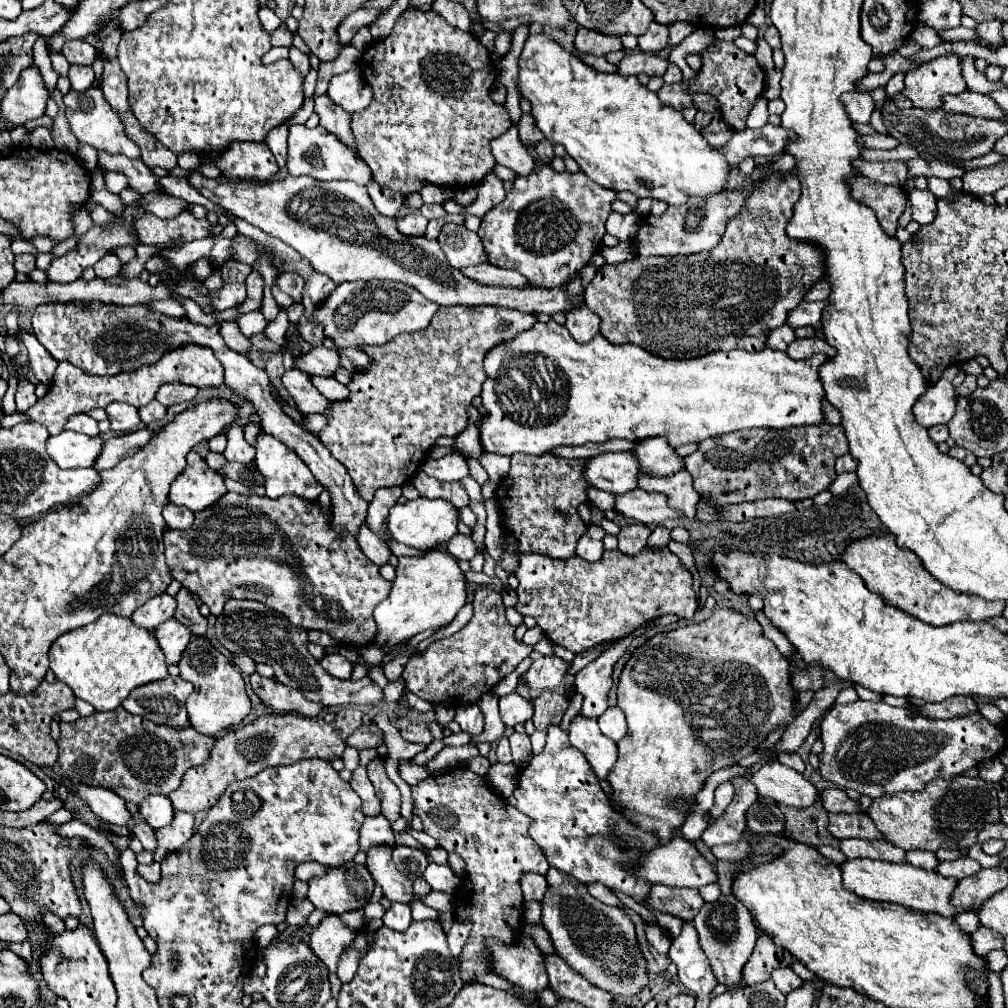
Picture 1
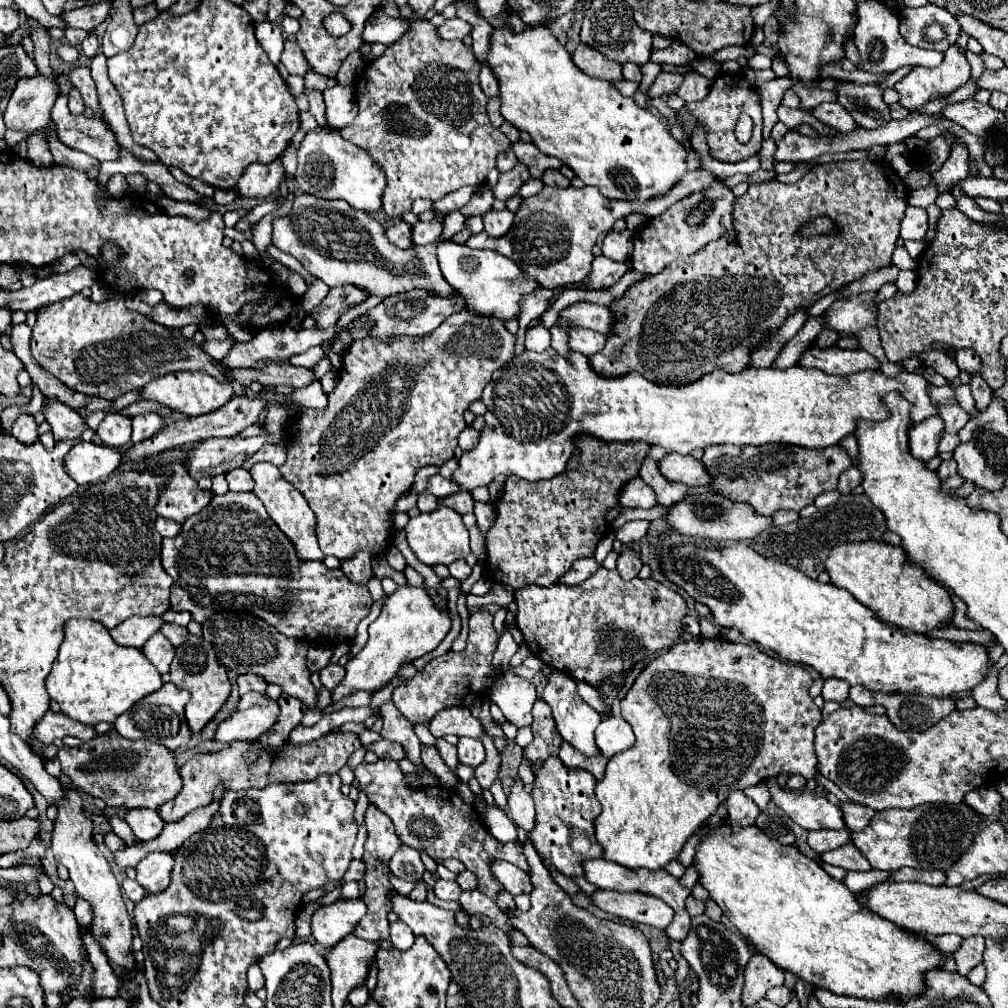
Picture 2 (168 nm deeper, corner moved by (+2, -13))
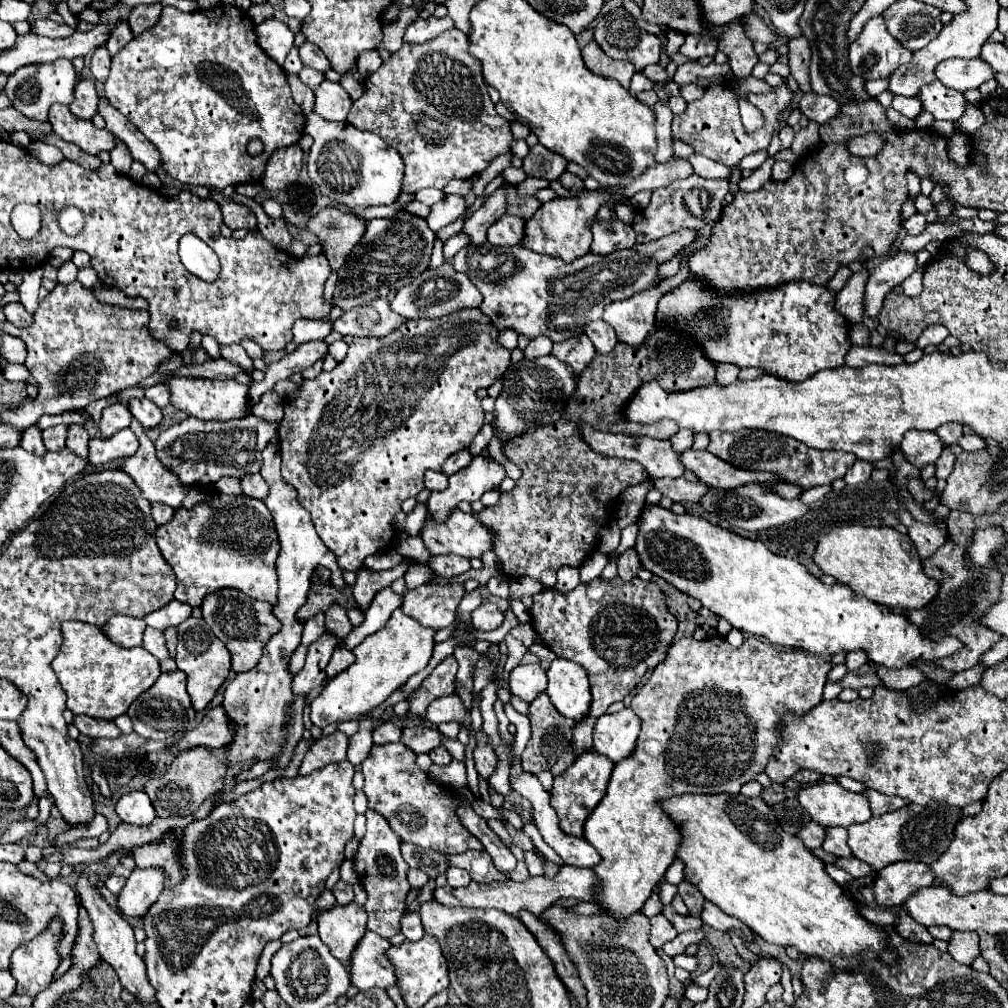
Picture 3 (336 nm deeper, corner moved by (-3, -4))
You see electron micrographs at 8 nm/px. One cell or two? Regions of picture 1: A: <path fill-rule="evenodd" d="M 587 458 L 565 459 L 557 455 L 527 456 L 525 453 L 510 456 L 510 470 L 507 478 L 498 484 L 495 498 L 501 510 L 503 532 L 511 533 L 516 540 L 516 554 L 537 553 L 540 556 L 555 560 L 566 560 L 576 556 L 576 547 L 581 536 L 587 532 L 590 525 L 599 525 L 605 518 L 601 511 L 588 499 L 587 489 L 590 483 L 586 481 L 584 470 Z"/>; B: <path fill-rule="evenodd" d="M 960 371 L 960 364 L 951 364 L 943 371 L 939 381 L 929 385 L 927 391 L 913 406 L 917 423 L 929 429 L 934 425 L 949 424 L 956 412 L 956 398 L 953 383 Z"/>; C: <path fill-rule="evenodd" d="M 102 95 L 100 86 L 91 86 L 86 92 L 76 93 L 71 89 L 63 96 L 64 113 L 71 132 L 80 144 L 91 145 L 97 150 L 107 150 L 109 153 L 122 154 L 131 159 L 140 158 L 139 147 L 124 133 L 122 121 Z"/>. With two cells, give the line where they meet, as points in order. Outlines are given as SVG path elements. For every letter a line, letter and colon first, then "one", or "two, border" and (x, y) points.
A: two, border (587, 500), (576, 509), (576, 512), (590, 524)
B: one
C: one

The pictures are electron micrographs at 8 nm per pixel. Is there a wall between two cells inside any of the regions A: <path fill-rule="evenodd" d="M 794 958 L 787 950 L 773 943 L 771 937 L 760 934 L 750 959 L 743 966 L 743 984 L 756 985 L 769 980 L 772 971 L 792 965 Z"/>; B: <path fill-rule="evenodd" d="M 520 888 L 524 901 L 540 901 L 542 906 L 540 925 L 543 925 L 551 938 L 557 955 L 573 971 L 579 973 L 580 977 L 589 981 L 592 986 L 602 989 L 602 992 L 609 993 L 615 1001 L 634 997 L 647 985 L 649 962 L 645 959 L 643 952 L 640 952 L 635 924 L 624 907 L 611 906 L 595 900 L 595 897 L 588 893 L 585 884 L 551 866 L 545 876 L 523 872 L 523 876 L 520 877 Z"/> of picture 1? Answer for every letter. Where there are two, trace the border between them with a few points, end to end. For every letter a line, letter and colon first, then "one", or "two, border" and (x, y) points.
A: one
B: two, border (545, 876), (546, 888), (540, 902)

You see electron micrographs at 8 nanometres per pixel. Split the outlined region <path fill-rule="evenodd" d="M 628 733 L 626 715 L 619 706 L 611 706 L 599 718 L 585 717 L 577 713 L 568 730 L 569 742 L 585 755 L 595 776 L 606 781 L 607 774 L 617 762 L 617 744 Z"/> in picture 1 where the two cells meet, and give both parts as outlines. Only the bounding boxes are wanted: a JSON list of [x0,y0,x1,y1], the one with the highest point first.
[[597,706,628,742],[568,713,618,781]]

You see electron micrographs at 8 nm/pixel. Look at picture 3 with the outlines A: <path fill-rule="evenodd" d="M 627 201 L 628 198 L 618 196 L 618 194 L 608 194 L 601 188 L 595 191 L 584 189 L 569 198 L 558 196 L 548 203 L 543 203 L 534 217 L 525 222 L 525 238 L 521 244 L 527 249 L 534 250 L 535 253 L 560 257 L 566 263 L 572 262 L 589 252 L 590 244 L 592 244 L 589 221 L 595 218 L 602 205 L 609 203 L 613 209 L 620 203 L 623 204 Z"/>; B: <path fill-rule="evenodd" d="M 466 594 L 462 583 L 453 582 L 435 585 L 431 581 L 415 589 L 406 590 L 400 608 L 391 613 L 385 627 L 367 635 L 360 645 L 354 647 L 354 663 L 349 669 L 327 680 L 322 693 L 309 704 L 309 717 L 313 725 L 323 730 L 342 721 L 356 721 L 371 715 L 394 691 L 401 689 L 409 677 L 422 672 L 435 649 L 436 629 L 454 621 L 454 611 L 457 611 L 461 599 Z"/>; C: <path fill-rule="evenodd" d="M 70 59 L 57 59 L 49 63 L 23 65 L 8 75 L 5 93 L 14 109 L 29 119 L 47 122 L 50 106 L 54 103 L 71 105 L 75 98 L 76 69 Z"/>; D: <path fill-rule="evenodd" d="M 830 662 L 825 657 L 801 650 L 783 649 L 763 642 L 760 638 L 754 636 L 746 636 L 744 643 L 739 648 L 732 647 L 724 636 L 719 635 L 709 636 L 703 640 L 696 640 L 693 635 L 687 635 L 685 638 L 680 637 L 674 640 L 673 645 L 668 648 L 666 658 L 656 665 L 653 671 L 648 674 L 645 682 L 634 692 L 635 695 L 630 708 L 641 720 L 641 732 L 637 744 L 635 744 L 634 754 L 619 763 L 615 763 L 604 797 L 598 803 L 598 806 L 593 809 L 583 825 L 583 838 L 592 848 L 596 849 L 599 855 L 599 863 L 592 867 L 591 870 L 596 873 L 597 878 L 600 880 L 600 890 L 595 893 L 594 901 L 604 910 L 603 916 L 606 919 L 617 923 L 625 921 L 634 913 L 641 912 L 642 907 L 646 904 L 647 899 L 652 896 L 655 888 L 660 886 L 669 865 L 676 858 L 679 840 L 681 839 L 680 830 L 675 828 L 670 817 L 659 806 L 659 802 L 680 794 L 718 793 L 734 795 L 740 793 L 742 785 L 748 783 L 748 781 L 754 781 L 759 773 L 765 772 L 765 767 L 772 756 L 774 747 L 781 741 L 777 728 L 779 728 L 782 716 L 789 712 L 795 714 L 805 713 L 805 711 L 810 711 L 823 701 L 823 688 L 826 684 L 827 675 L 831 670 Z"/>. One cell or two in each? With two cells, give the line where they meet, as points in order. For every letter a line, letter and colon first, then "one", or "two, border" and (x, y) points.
A: one
B: two, border (399, 609), (423, 626), (435, 629)
C: one
D: one

